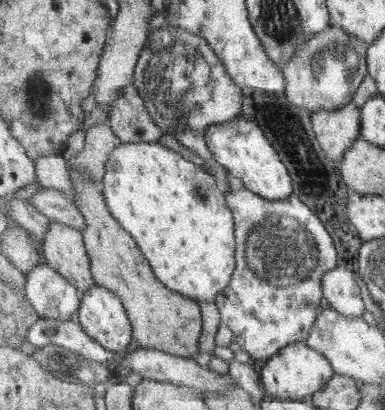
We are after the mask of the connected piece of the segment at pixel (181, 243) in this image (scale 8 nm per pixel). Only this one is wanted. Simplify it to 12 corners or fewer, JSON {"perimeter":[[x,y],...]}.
{"perimeter":[[158,141],[110,153],[106,204],[158,279],[215,302],[237,265],[216,177]]}

